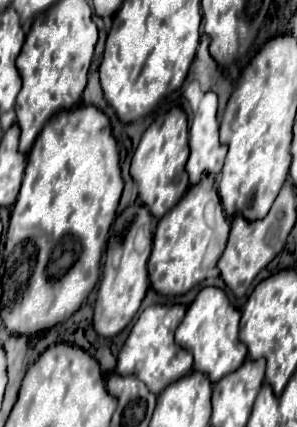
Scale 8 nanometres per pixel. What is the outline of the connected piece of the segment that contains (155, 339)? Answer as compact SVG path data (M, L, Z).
M153 304L149 308L145 308L137 322L131 328L131 334L127 336L119 358L117 358L117 366L115 372L117 374L133 374L139 380L143 380L147 384L147 388L153 394L159 394L167 382L163 380L163 372L169 366L169 362L175 358L177 352L177 344L175 344L175 328L181 324L185 316L185 306L183 304Z

